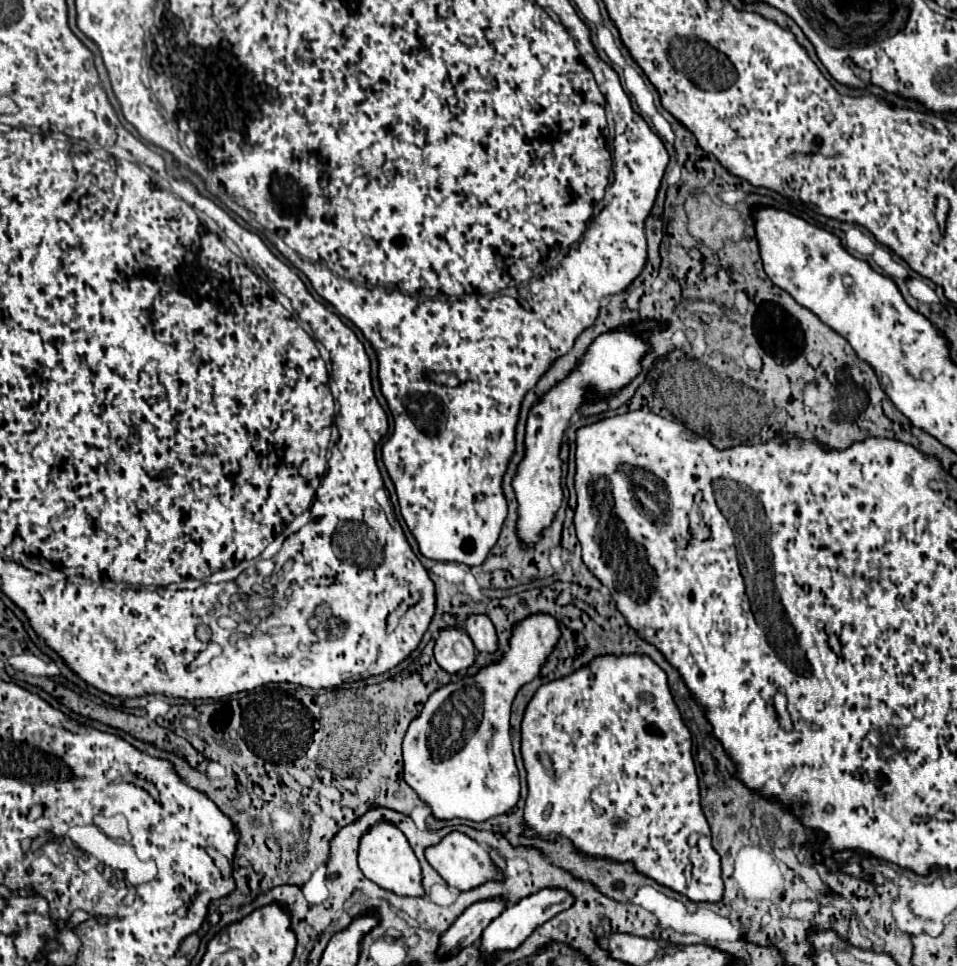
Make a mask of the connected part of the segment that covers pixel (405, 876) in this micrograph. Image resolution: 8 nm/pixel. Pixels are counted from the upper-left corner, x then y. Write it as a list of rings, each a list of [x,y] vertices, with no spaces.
[[[378,821],[364,831],[358,845],[358,867],[370,881],[380,885],[382,889],[394,891],[398,895],[424,895],[424,889],[420,885],[420,863],[404,833],[390,821]]]

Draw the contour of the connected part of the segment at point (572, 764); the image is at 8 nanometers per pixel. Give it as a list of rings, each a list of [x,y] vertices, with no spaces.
[[[598,655],[588,665],[576,669],[572,675],[566,675],[562,679],[554,679],[550,683],[544,683],[538,687],[530,703],[526,705],[524,717],[522,717],[522,759],[524,767],[528,771],[528,799],[524,809],[524,821],[528,825],[528,835],[538,833],[546,839],[556,839],[558,835],[568,837],[574,847],[580,851],[592,855],[592,857],[610,857],[616,861],[634,861],[636,869],[648,877],[652,877],[656,883],[666,885],[692,901],[710,901],[716,903],[722,899],[722,879],[720,879],[720,857],[712,849],[710,843],[710,827],[708,821],[700,809],[700,795],[698,795],[698,777],[694,771],[694,759],[692,759],[692,741],[690,731],[686,729],[680,711],[672,699],[672,693],[668,689],[666,673],[648,657],[648,655]]]

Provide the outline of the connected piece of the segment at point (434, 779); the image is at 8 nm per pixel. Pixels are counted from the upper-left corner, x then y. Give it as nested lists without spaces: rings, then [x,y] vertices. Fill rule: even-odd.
[[[532,613],[518,621],[510,633],[510,649],[504,651],[500,661],[478,669],[474,675],[460,677],[436,689],[424,703],[420,715],[410,723],[402,749],[404,749],[404,779],[432,809],[436,819],[470,819],[486,821],[490,817],[510,811],[520,799],[518,769],[514,763],[510,743],[510,707],[522,685],[530,683],[546,663],[560,639],[560,627],[550,613]]]

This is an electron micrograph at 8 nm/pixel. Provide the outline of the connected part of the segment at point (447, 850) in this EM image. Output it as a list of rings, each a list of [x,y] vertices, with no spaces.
[[[452,831],[446,837],[442,837],[436,845],[426,847],[424,855],[426,855],[426,861],[440,873],[440,877],[450,887],[456,887],[460,891],[466,891],[468,887],[476,887],[488,879],[502,879],[500,871],[496,871],[496,867],[492,867],[486,847],[478,845],[474,839],[470,839],[468,835],[464,835],[460,831]]]

